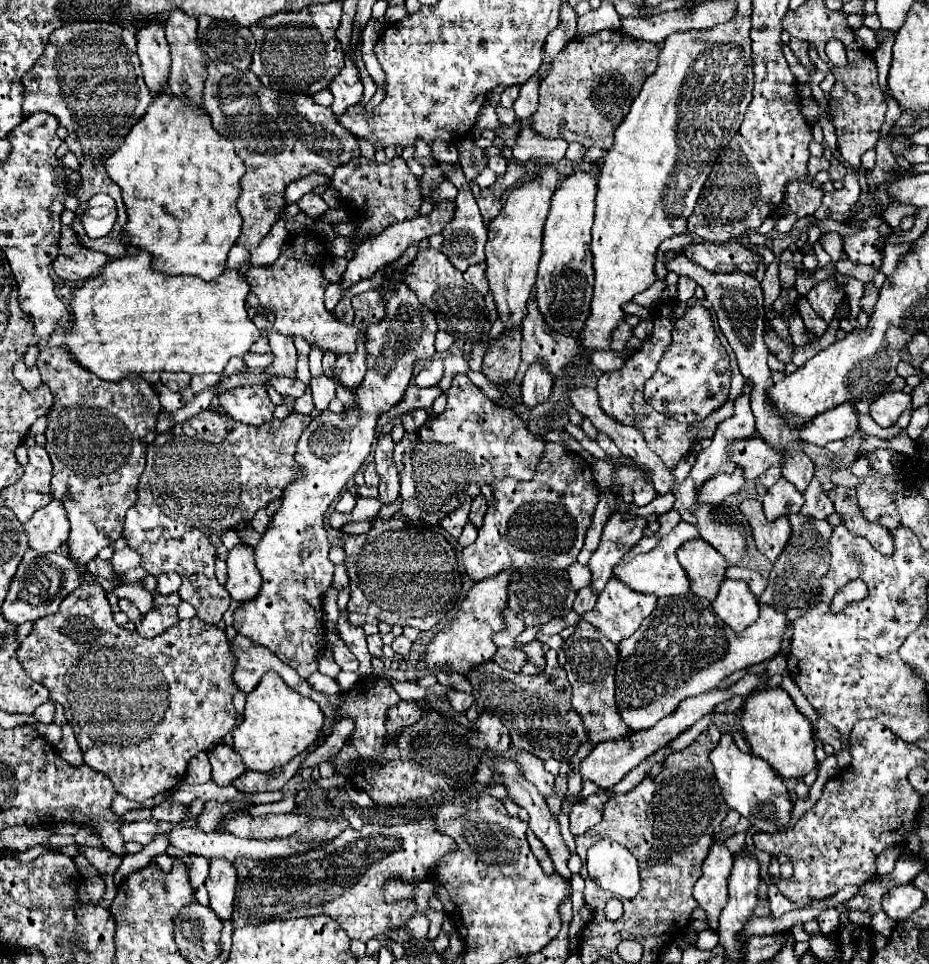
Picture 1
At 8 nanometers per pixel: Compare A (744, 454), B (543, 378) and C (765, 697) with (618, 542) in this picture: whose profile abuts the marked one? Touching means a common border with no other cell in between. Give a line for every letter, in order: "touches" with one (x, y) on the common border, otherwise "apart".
A: apart
B: apart
C: apart

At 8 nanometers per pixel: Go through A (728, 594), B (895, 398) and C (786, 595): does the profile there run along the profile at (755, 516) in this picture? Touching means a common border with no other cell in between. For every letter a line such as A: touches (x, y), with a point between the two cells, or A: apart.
A: apart
B: apart
C: touches (788, 539)

